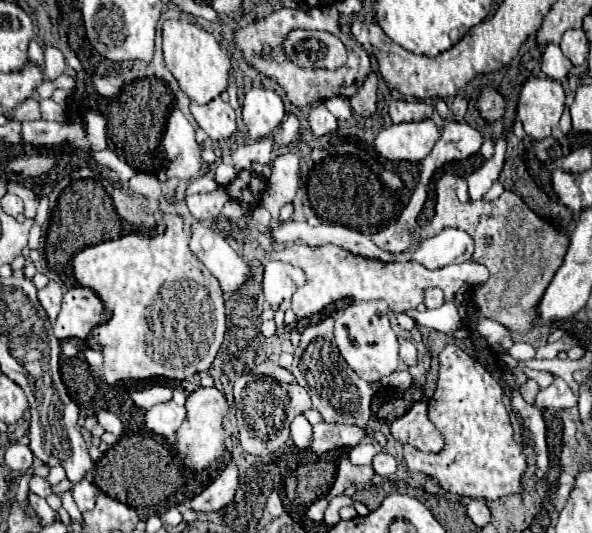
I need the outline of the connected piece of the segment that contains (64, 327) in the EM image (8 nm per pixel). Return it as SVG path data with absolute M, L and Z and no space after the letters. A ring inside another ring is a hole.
M73 287L63 295L59 317L53 321L57 339L87 339L95 325L105 323L109 313L101 299L85 287Z

